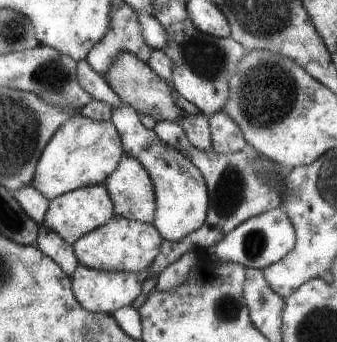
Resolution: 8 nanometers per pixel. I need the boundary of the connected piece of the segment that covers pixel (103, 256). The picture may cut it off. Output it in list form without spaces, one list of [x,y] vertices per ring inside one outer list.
[[[116,215],[109,224],[83,236],[75,248],[83,265],[102,271],[142,271],[150,267],[164,241],[153,224],[137,222]]]

